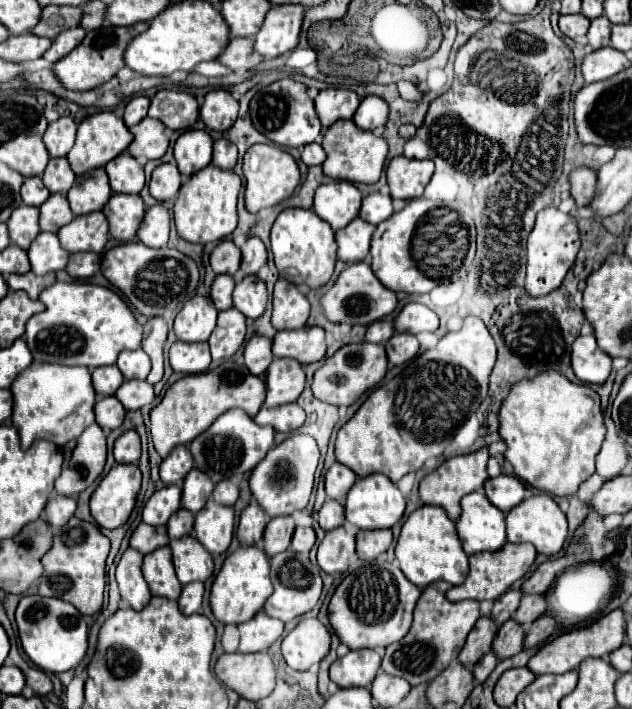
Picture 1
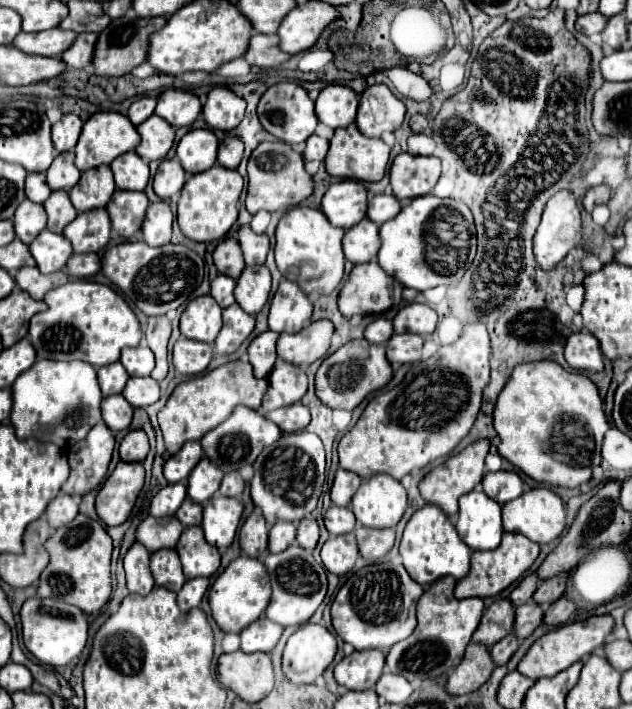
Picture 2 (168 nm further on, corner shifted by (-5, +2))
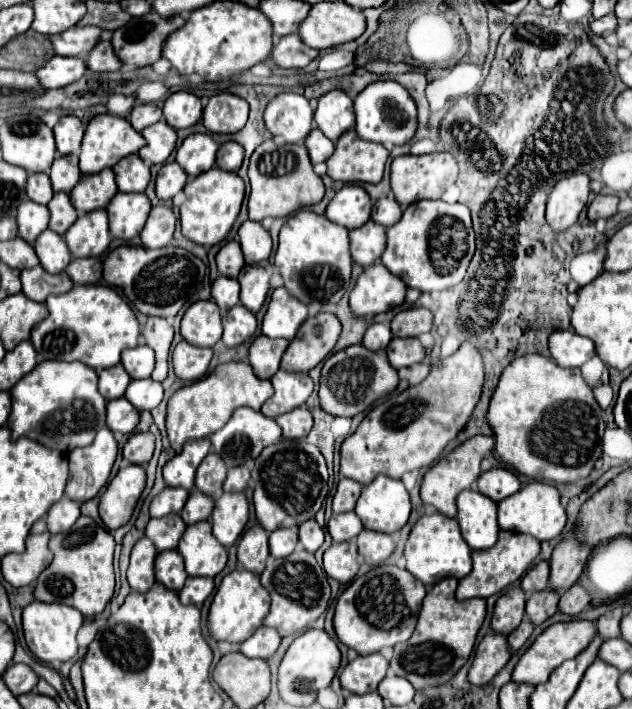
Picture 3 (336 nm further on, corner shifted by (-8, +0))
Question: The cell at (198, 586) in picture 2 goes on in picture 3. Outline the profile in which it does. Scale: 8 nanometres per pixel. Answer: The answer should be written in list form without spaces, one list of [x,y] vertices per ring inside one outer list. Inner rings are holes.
[[[188,577],[186,585],[182,587],[182,591],[178,595],[180,595],[180,601],[184,605],[202,607],[204,599],[212,591],[214,591],[214,579],[210,579],[210,577]]]

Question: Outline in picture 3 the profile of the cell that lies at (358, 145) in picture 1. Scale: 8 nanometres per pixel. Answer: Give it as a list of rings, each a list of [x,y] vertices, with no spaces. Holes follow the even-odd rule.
[[[354,129],[346,131],[334,153],[328,157],[328,175],[344,183],[380,183],[390,151],[372,141],[364,141]]]

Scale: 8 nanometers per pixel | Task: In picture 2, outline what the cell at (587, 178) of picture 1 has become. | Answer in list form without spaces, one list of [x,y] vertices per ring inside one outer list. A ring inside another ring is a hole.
[[[599,185],[599,187],[591,187],[587,191],[587,195],[583,197],[583,207],[585,211],[593,211],[595,205],[601,205],[601,203],[607,203],[611,199],[611,187],[607,185]]]

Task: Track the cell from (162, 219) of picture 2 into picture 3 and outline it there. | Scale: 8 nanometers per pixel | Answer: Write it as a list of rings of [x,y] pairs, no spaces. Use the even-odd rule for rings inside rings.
[[[164,205],[152,207],[150,217],[140,233],[142,245],[150,249],[160,249],[168,245],[174,235],[174,225],[176,225],[176,217],[170,207],[164,207]]]

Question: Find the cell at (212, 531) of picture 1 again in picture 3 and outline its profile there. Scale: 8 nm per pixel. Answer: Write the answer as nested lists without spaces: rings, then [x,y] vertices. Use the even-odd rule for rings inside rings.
[[[222,493],[222,497],[216,499],[210,523],[214,537],[224,547],[230,547],[240,537],[240,533],[246,527],[246,521],[248,521],[248,499],[244,493]]]

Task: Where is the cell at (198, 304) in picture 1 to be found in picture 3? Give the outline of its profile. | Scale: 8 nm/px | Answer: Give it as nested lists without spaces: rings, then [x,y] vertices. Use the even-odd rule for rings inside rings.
[[[214,299],[192,303],[182,317],[182,337],[200,347],[212,347],[222,337],[220,309]]]

